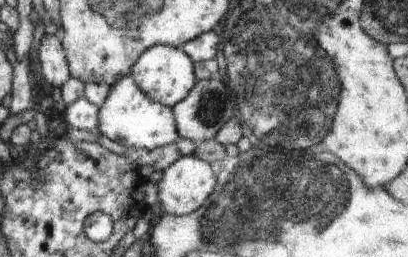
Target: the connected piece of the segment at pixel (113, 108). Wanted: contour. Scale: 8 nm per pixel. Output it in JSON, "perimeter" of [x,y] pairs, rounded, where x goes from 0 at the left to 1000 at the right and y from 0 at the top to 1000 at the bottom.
{"perimeter":[[[321,292],[304,296],[272,335],[267,366],[243,416],[240,486],[250,525],[314,572],[375,584],[419,556],[431,560],[441,545],[422,420],[368,385],[333,331]]]}

